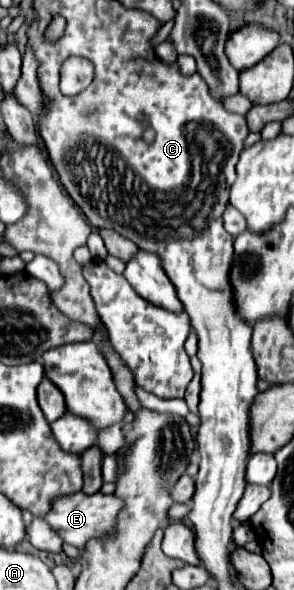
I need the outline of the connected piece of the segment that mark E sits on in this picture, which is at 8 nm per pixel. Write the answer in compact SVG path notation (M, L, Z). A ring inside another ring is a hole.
M82 491L72 493L70 497L58 497L54 505L50 507L50 513L42 515L42 519L62 537L64 543L74 545L78 549L84 549L88 539L94 537L114 537L116 531L116 515L122 509L122 501L114 495L84 495Z

